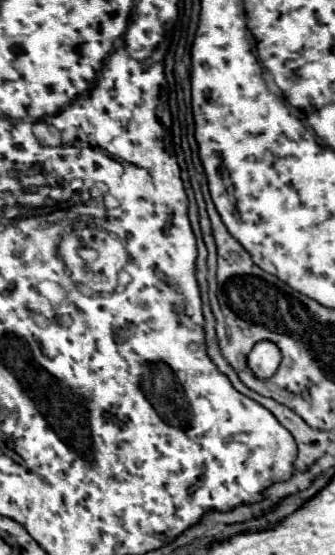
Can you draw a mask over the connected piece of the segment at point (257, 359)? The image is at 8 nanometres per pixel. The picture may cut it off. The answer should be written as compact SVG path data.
M269 341L257 343L247 357L247 367L253 371L257 379L269 379L271 375L275 375L279 363L281 363L281 353L277 345Z

